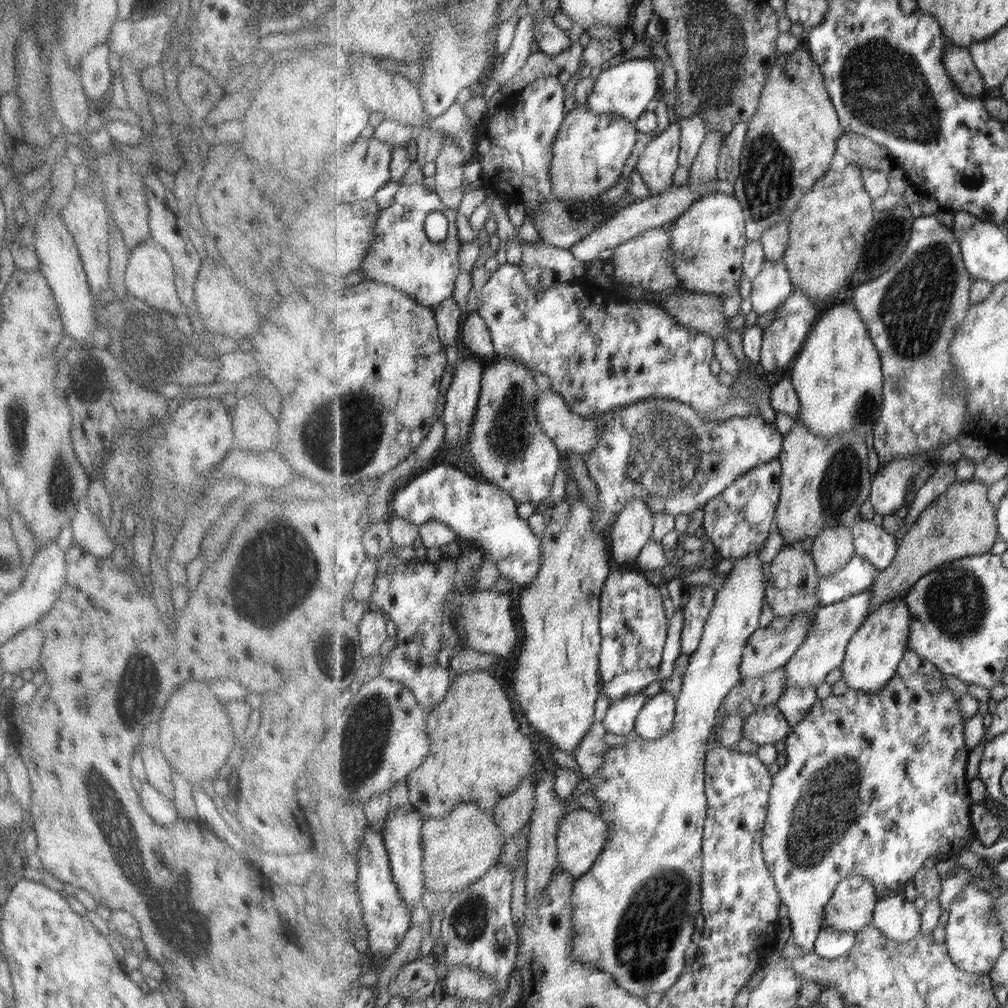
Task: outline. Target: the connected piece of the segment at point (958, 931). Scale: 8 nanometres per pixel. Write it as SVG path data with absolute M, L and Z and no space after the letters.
M970 884L951 904L947 930L945 930L946 945L953 963L957 964L957 967L965 973L990 974L996 966L997 960L1004 953L1003 932L1005 929L1001 929L1001 925L997 921L997 909L993 911L995 902L997 902L995 896L978 890Z

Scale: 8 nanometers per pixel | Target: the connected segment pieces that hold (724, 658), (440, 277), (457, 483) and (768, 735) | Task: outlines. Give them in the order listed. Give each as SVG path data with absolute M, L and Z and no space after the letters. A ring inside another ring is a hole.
M761 547L757 553L753 553L751 557L747 557L747 559L740 559L739 561L735 562L735 568L725 577L722 586L716 590L716 603L714 604L713 610L710 612L709 618L707 619L704 633L700 642L700 647L697 649L697 652L694 652L692 655L689 656L689 662L686 665L686 672L683 677L683 688L681 690L680 695L676 699L676 717L674 720L673 730L670 730L664 737L661 737L659 740L649 741L645 740L641 735L633 733L627 737L628 741L623 747L617 748L610 748L610 753L606 756L606 763L602 766L600 772L598 772L595 776L591 776L588 778L588 781L592 784L592 792L602 804L602 812L599 812L601 816L609 823L609 840L608 844L605 845L604 852L600 854L600 857L597 858L595 864L589 869L587 874L581 875L577 880L574 882L574 890L573 890L573 921L575 921L575 940L573 941L573 957L579 961L579 963L585 963L587 965L593 965L593 967L597 967L597 969L601 969L603 973L609 973L613 975L615 982L623 989L627 990L629 994L633 994L635 996L646 997L649 994L653 994L653 992L658 992L664 994L666 991L669 991L672 988L672 985L675 985L677 981L680 980L680 976L683 975L687 971L687 962L685 962L685 952L687 952L687 948L689 948L689 944L693 942L693 934L695 934L695 918L699 916L699 913L702 914L702 877L704 876L704 824L705 821L708 819L708 798L706 795L706 757L708 754L709 749L709 738L711 738L711 730L713 730L713 726L717 724L717 713L720 710L720 706L723 704L725 698L728 698L729 692L734 690L735 685L741 682L741 661L743 660L743 653L748 645L749 637L752 636L753 633L759 629L759 616L761 616L761 612L763 612L763 601L766 600L766 588L763 587L763 580L767 579L769 576L769 568L767 568L767 564L764 564L761 561L761 550L765 547Z
M422 183L414 185L401 186L394 195L394 203L387 209L381 212L379 220L377 220L373 235L375 240L369 241L366 255L362 260L360 270L364 274L363 280L380 282L387 286L394 286L398 288L403 294L406 294L409 298L416 300L423 306L428 306L431 310L435 310L441 304L444 304L446 300L453 298L453 290L455 290L455 282L457 282L457 276L461 272L461 258L459 258L459 252L463 243L459 240L458 226L455 226L455 220L457 220L458 210L449 208L436 191L429 191ZM433 212L445 213L445 216L449 218L449 234L447 240L440 242L432 241L425 232L426 224L425 220L429 214Z
M436 465L422 475L414 478L407 486L395 488L392 496L392 512L389 517L400 516L415 526L421 526L431 521L439 521L451 527L459 540L475 544L479 550L483 550L485 557L495 562L501 576L511 583L518 585L529 584L539 574L541 568L541 540L533 532L531 525L519 516L518 502L499 486L493 485L480 478L471 478L469 474L445 466Z
M776 704L761 708L755 714L748 716L743 725L743 738L751 740L757 746L773 745L787 738L790 733L790 724Z

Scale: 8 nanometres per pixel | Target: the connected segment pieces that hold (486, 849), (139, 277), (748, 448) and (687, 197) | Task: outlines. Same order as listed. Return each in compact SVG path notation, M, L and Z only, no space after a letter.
M476 802L461 803L447 818L427 818L423 823L423 872L427 890L441 895L453 895L464 890L474 882L480 881L489 872L492 866L499 864L499 856L505 844L504 836L494 821L493 809L483 810Z
M153 240L140 242L128 251L123 275L123 286L129 296L147 306L164 310L170 315L188 315L188 310L179 302L174 289L174 270L169 255Z
M668 398L617 406L599 418L603 423L603 436L595 450L583 456L589 475L599 489L598 497L589 504L592 507L592 525L596 532L607 534L633 498L644 500L655 514L665 510L673 516L689 515L703 509L712 498L723 495L733 482L756 466L779 459L785 444L785 438L779 434L775 424L769 425L763 416L707 422L692 405Z
M718 176L708 182L708 186L702 186L702 190L692 190L690 182L685 186L675 186L666 190L663 194L651 195L649 198L639 202L633 202L623 209L619 209L619 214L616 214L611 220L597 227L591 234L588 234L581 242L570 248L570 251L575 255L577 260L589 263L596 259L602 252L609 248L617 248L620 244L628 242L632 238L653 230L661 228L663 225L668 225L679 219L679 216L685 214L695 201L698 201L703 195L707 194L706 190L713 188L717 184Z

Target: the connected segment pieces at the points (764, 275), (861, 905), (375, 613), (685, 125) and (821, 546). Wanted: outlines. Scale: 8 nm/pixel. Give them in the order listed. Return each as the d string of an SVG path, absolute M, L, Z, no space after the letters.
M767 260L763 270L752 283L753 292L750 301L757 316L767 316L773 311L779 311L795 289L789 269L783 260L777 262Z
M855 874L840 882L832 901L825 906L823 928L855 934L873 923L878 904L877 887L872 882Z
M370 609L365 616L358 616L361 650L367 659L376 659L383 642L389 638L387 620L384 610Z
M690 116L679 123L682 128L679 166L690 170L708 135L706 122L700 116Z
M840 524L822 530L814 539L811 552L822 577L840 572L857 556L851 526Z

